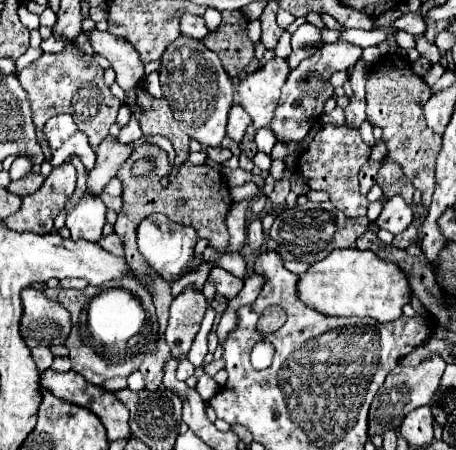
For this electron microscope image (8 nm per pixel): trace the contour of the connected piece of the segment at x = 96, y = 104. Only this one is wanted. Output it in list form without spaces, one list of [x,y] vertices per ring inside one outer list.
[[[68,45],[60,53],[42,53],[34,63],[20,71],[18,81],[28,93],[32,121],[38,129],[38,143],[46,159],[51,159],[51,151],[40,129],[54,115],[70,113],[76,125],[88,135],[92,149],[96,149],[96,145],[108,135],[108,129],[114,123],[116,113],[120,109],[120,101],[110,93],[110,87],[104,83],[102,73],[104,69],[96,65],[94,57],[82,53],[74,45]]]

